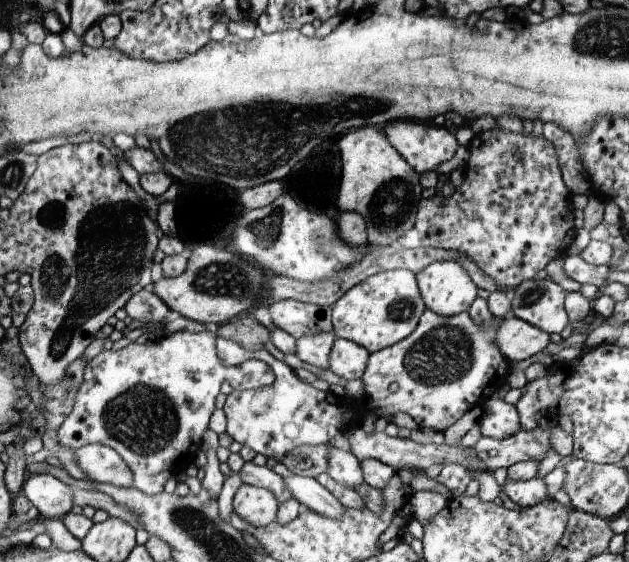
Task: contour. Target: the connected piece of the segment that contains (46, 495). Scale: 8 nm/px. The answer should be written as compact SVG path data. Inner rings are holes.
M28 474L22 490L43 519L61 520L74 505L72 487L50 474Z

